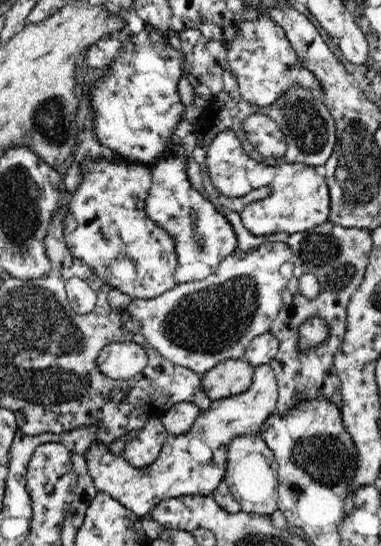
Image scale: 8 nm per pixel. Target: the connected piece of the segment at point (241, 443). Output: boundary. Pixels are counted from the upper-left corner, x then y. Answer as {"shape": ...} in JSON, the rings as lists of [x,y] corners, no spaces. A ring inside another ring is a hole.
{"shape":[[[244,433],[232,437],[226,451],[226,471],[224,482],[241,511],[250,514],[270,515],[278,510],[279,480],[278,465],[273,451],[267,446],[265,439],[259,433]]]}

